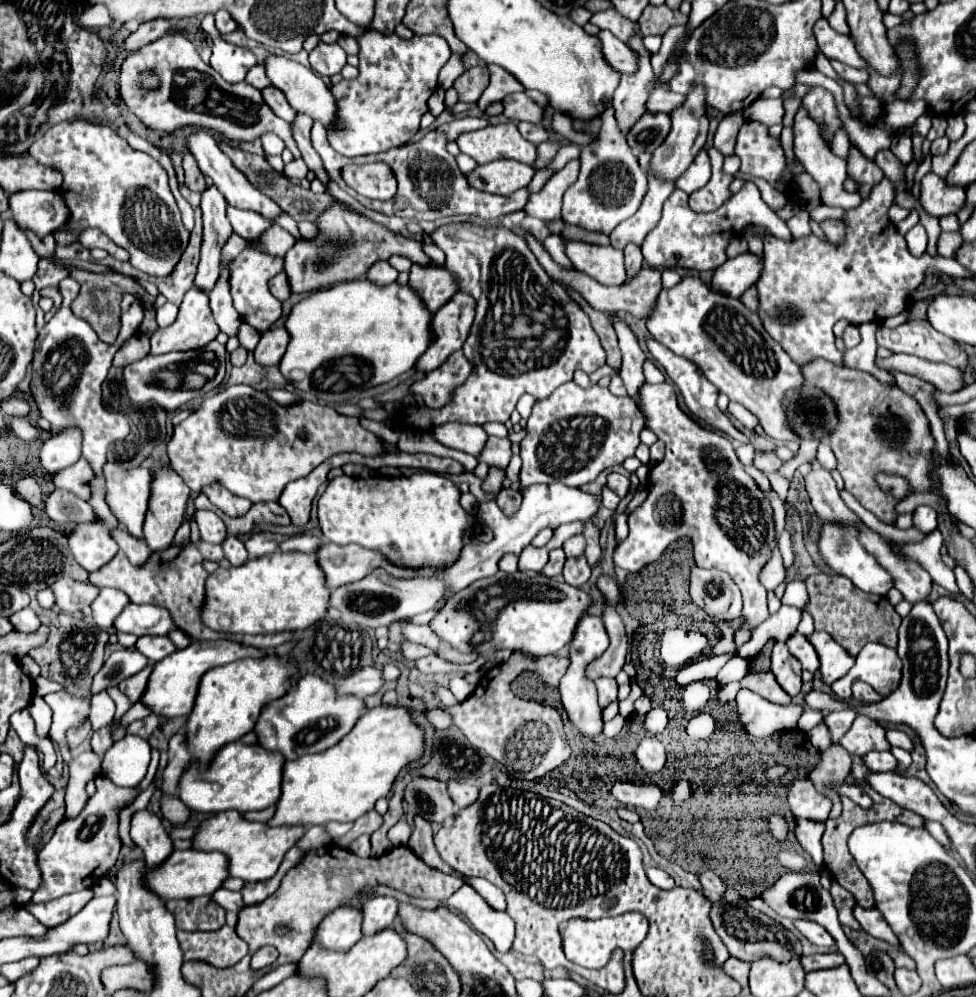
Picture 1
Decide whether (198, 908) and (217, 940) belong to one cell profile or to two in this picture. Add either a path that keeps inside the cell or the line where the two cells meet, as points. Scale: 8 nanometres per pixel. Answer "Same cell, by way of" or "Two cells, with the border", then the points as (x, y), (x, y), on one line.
Two cells, with the border (177, 930), (189, 932), (212, 932), (218, 931), (218, 929), (221, 929), (226, 924)

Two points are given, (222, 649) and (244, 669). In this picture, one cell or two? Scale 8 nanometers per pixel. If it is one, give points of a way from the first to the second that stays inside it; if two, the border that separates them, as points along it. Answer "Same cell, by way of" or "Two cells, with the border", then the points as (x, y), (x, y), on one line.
Two cells, with the border (187, 716), (192, 712), (195, 705), (200, 681), (210, 669), (220, 668), (240, 659), (262, 659), (262, 657), (267, 655), (267, 652)

